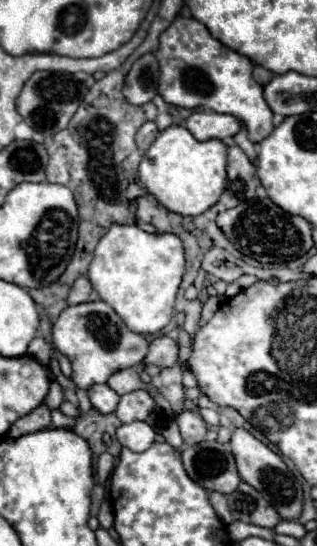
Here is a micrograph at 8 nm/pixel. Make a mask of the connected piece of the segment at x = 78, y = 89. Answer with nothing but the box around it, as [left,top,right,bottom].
[16,71,88,135]

